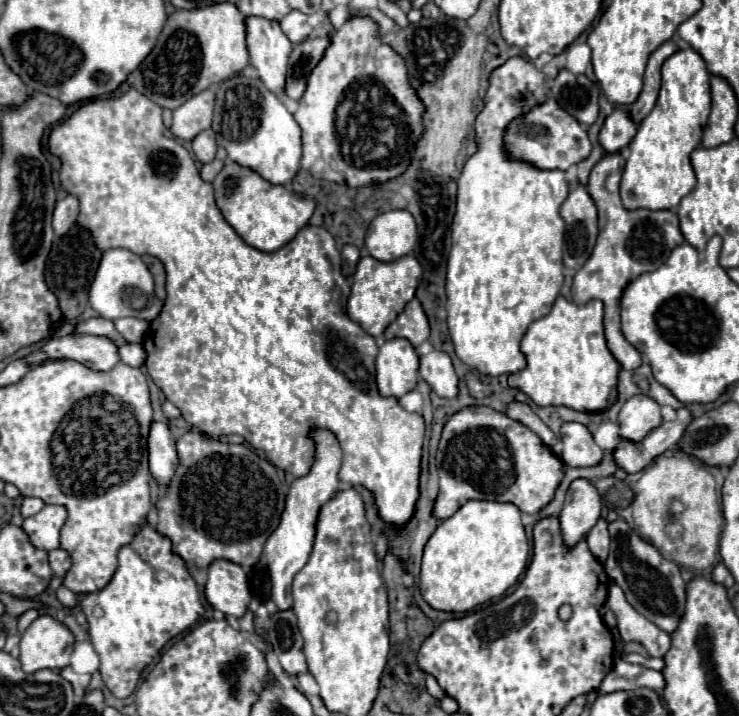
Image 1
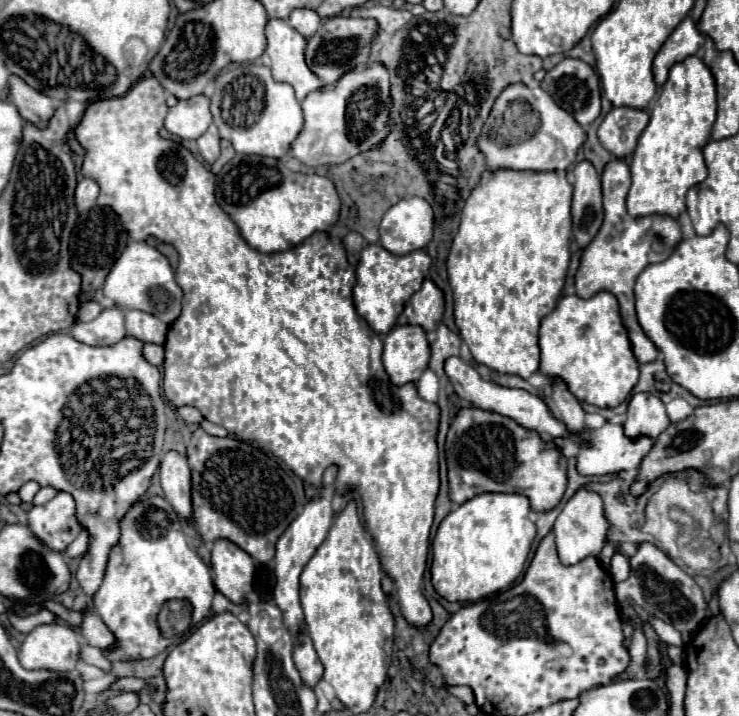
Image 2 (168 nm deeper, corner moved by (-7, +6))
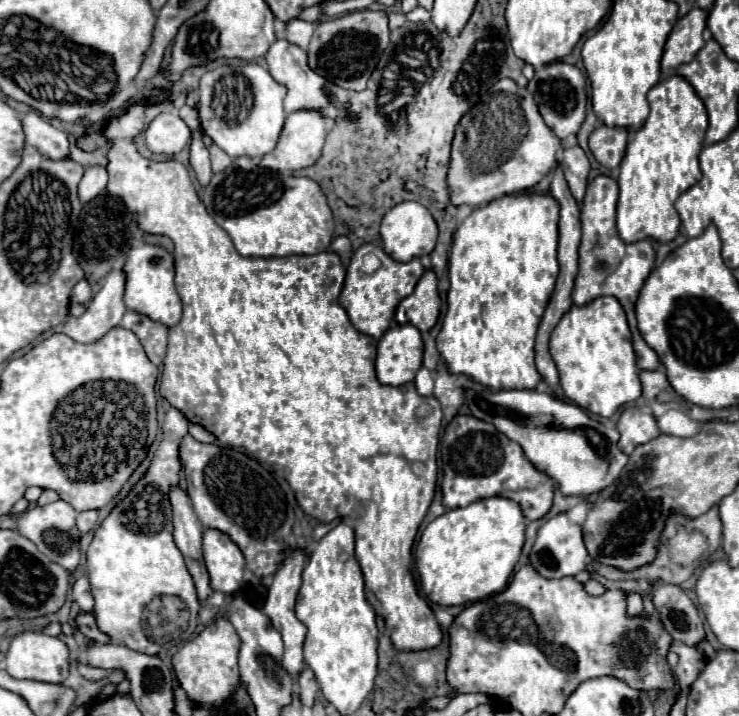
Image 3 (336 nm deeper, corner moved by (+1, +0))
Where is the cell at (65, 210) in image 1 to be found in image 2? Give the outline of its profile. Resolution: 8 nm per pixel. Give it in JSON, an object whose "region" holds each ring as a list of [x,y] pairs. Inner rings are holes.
{"region":[[[81,179],[75,189],[75,207],[77,211],[89,211],[95,205],[95,199],[99,195],[99,187],[93,179]]]}

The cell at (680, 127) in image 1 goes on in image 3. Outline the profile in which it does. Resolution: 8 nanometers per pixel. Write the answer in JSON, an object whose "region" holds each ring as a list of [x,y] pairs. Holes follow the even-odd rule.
{"region":[[[673,75],[669,81],[661,81],[655,87],[649,89],[647,101],[651,107],[651,113],[645,121],[645,125],[631,135],[631,141],[627,143],[627,153],[621,161],[621,173],[619,173],[619,201],[617,201],[617,231],[619,237],[625,243],[635,243],[641,239],[653,239],[659,243],[669,243],[679,235],[679,213],[675,211],[677,197],[687,191],[691,185],[695,185],[701,179],[699,169],[699,153],[703,149],[703,139],[707,131],[707,111],[703,107],[703,101],[699,95],[695,95],[695,89],[679,75]]]}

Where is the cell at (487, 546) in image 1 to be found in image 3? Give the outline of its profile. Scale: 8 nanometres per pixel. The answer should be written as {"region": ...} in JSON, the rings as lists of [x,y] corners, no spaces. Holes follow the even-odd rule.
{"region":[[[505,497],[479,499],[465,509],[445,511],[425,527],[415,547],[423,593],[439,605],[465,605],[503,591],[521,557],[525,525],[519,503]]]}

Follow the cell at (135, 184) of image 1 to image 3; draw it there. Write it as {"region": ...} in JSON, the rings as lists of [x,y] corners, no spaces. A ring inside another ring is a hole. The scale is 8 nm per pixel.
{"region":[[[141,103],[133,105],[127,109],[125,115],[111,119],[105,125],[105,137],[113,143],[111,151],[107,153],[109,157],[109,183],[107,183],[107,193],[119,197],[125,207],[131,213],[139,215],[139,227],[145,233],[159,233],[167,235],[175,243],[175,285],[177,293],[183,301],[183,317],[181,321],[169,329],[169,343],[167,343],[167,357],[163,365],[163,381],[159,387],[159,393],[173,405],[183,411],[183,415],[201,427],[205,427],[209,433],[213,433],[219,441],[219,445],[225,445],[235,451],[239,451],[253,457],[266,470],[271,473],[285,493],[287,501],[297,499],[299,507],[315,517],[319,523],[329,523],[333,519],[355,519],[355,539],[357,539],[357,561],[361,565],[363,577],[365,577],[365,597],[375,609],[379,617],[385,619],[385,627],[389,631],[391,643],[397,651],[421,651],[421,649],[433,649],[443,641],[443,631],[439,623],[435,621],[435,615],[427,601],[417,593],[413,575],[411,575],[411,547],[415,543],[417,529],[433,501],[435,485],[437,485],[437,443],[439,443],[439,427],[441,427],[441,409],[439,401],[435,397],[421,397],[415,389],[415,383],[407,383],[400,387],[391,385],[381,385],[377,375],[375,375],[375,353],[377,353],[377,341],[371,339],[369,335],[363,335],[357,331],[351,321],[347,311],[339,305],[339,291],[343,289],[345,281],[345,267],[337,253],[333,251],[323,251],[317,255],[289,255],[289,257],[271,257],[271,259],[251,259],[251,257],[241,257],[233,243],[231,237],[211,219],[203,203],[199,201],[199,195],[189,179],[187,169],[179,161],[151,161],[139,155],[137,147],[133,145],[133,139],[139,135],[143,129],[143,115],[145,107]]]}

